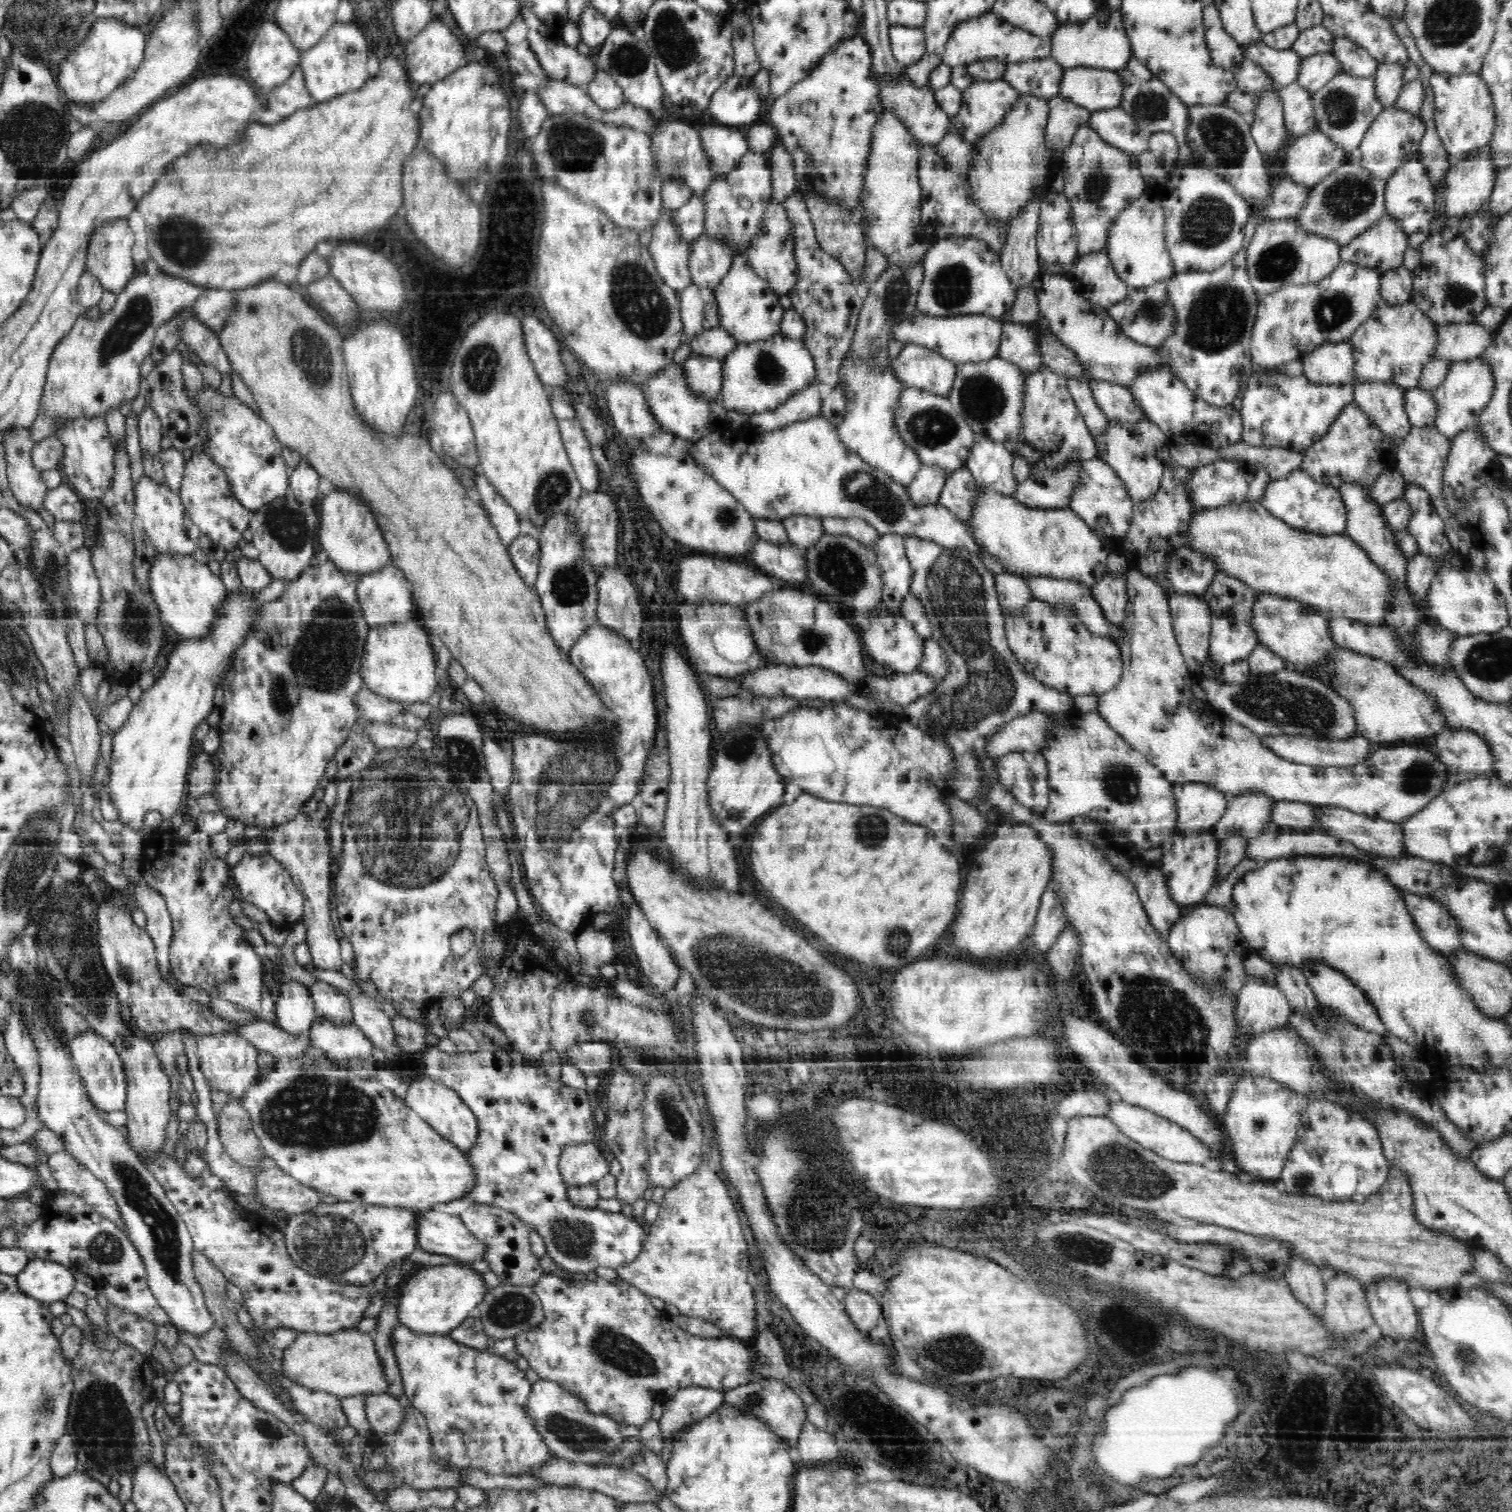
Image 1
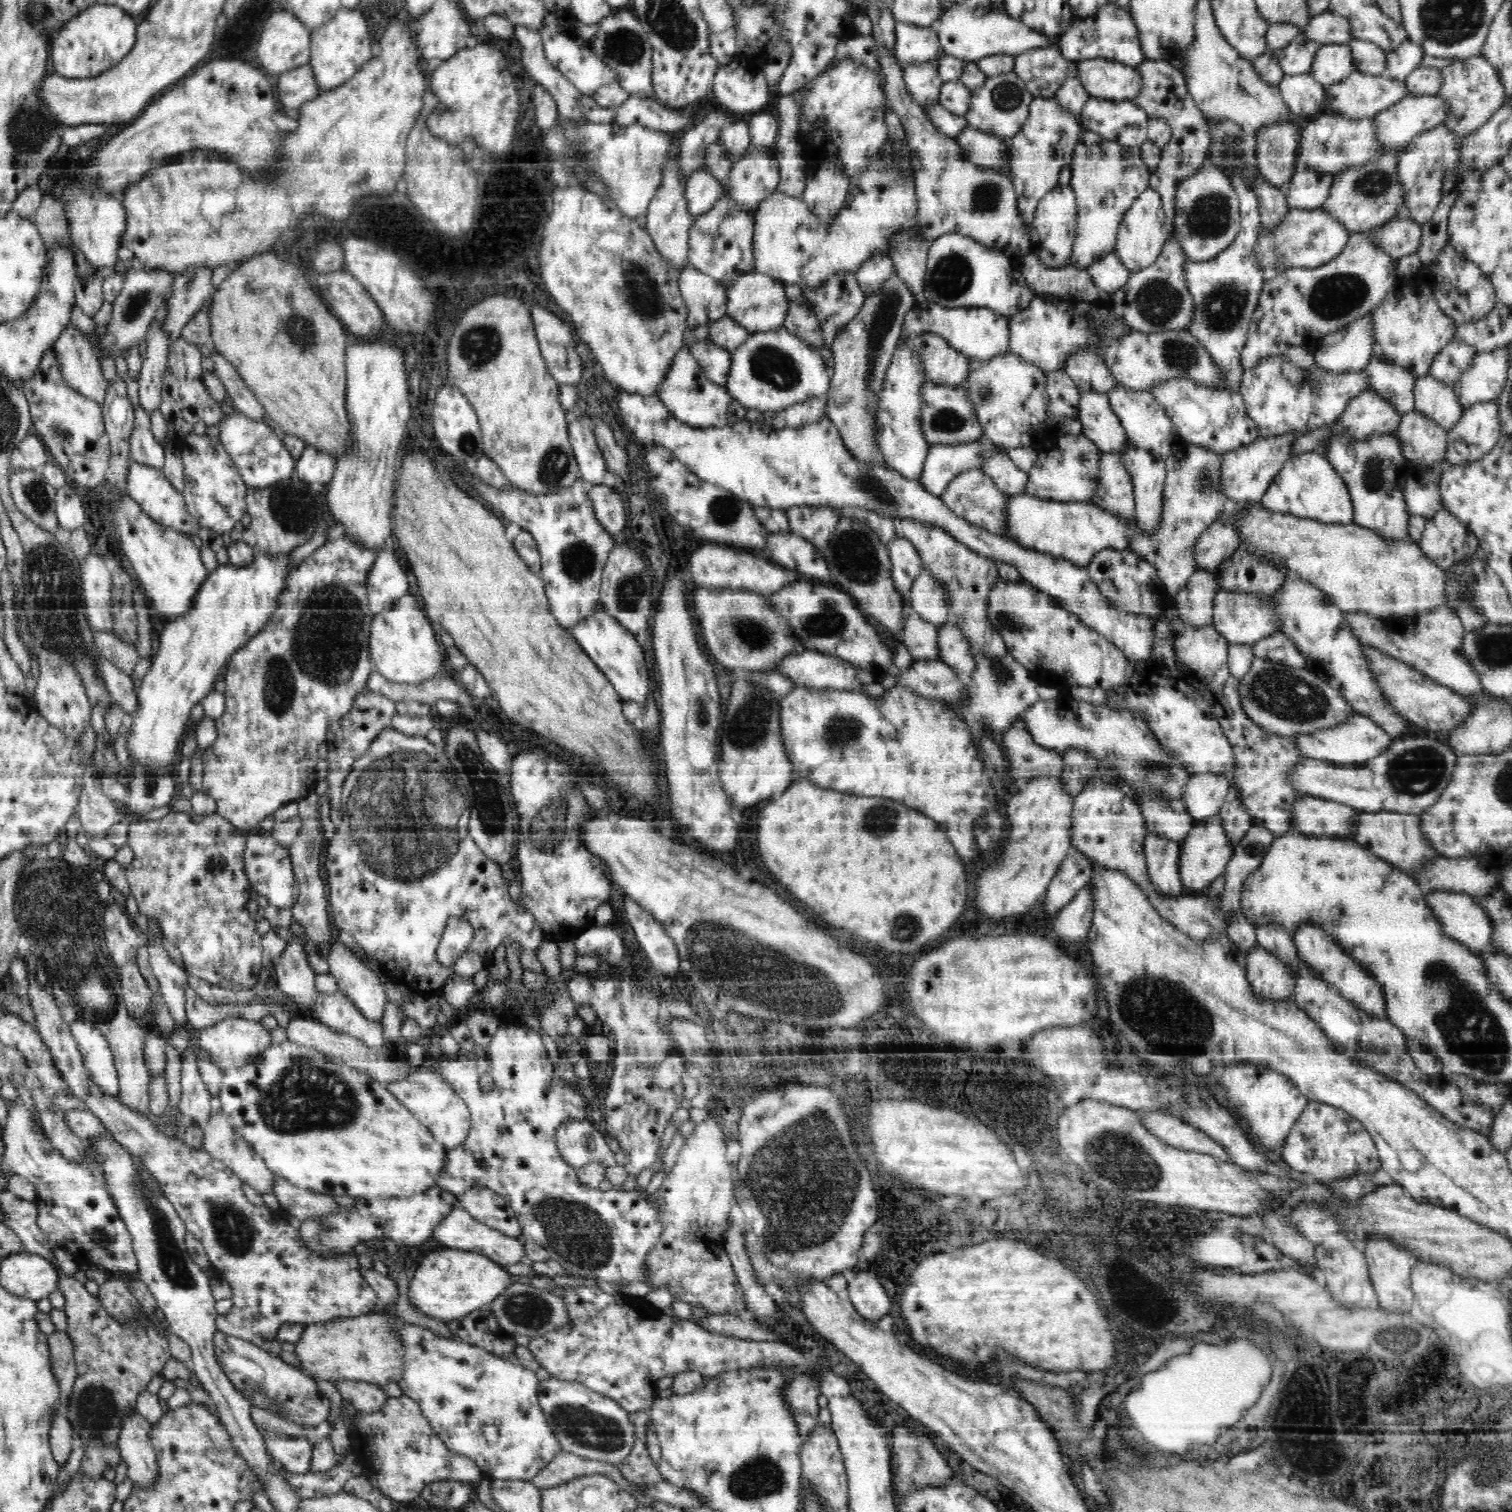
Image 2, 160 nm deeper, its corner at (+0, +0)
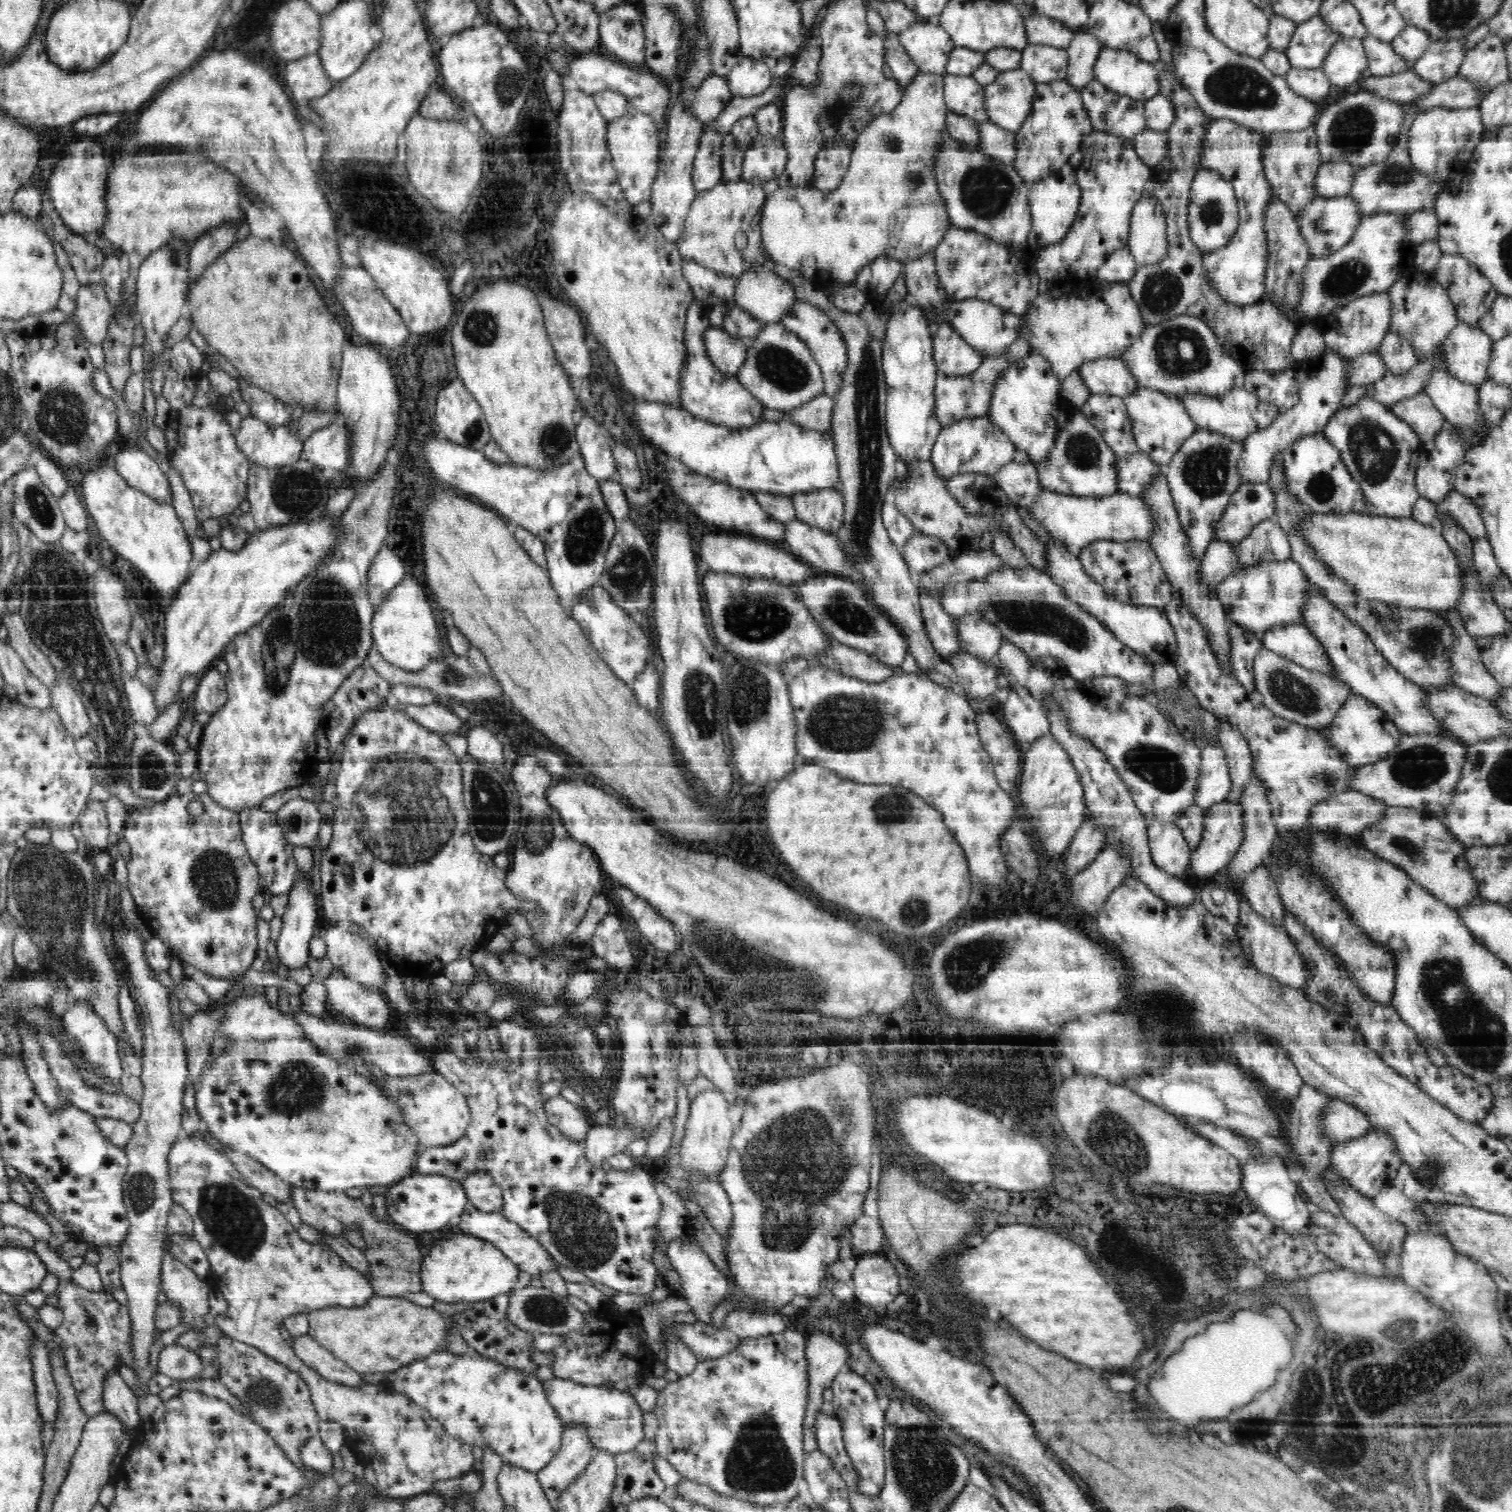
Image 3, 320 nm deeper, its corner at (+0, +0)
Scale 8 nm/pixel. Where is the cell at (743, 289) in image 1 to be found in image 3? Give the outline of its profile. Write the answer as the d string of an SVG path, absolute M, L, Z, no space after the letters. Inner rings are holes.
M771 271L746 272L744 275L740 275L735 284L733 299L739 310L746 311L751 318L758 319L764 324L778 323L782 315L785 315L797 301L792 283L784 281L780 275Z

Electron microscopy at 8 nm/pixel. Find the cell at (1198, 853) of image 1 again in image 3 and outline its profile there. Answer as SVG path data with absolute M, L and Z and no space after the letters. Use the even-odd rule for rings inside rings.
M1224 799L1221 803L1213 804L1205 811L1203 816L1203 832L1196 852L1192 854L1192 872L1198 878L1208 878L1218 874L1222 868L1229 868L1230 861L1242 846L1244 840L1244 819L1242 819L1242 806L1230 803Z

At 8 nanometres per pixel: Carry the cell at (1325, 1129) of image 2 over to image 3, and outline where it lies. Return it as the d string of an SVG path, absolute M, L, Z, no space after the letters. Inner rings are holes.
M1338 1099L1331 1100L1322 1117L1324 1117L1322 1123L1330 1139L1332 1150L1338 1143L1343 1143L1348 1139L1357 1139L1372 1129L1370 1119L1366 1118L1362 1111Z

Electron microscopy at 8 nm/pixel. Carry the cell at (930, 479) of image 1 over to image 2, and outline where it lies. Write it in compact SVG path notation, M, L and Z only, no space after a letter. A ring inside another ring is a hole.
M984 434L977 442L962 446L931 446L919 482L926 491L940 496L951 480L960 473L979 469L981 460L997 447Z

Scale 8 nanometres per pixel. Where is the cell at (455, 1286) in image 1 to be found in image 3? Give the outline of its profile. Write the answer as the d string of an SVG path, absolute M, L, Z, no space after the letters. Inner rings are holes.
M455 1235L436 1244L422 1260L424 1292L442 1302L482 1303L512 1291L520 1269L498 1247L470 1235Z

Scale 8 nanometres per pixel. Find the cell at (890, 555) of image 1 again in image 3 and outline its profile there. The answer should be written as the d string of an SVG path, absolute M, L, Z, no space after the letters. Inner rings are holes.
M915 535L904 546L904 561L908 564L909 570L916 577L919 574L945 564L950 560L948 551L936 538L926 535Z

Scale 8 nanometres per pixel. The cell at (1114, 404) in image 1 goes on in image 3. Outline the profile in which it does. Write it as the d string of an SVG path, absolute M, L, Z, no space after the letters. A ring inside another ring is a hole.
M1139 387L1123 397L1128 418L1131 420L1131 431L1135 446L1144 455L1150 455L1157 465L1166 466L1186 439L1197 429L1192 417L1186 413L1184 403L1172 394Z

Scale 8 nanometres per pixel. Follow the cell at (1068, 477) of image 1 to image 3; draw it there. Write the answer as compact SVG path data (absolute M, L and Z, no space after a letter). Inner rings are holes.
M1082 412L1072 416L1061 415L1061 425L1057 431L1054 447L1044 462L1036 464L1038 479L1043 490L1057 492L1062 495L1074 495L1077 497L1101 498L1118 493L1118 467L1115 464L1117 454L1104 442L1104 437L1096 427L1088 421Z

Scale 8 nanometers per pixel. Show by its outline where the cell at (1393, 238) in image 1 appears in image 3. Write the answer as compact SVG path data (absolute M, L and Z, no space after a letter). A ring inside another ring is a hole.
M1434 209L1411 213L1405 221L1405 240L1416 247L1428 240L1437 240L1439 226Z

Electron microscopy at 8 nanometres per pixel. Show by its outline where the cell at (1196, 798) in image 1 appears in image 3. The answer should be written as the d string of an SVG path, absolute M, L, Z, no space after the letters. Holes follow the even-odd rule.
M1208 744L1201 751L1198 788L1195 790L1195 804L1206 811L1213 804L1221 803L1230 794L1232 779L1222 746Z

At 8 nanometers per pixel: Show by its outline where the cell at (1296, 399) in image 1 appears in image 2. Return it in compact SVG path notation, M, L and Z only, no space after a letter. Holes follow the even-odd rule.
M1273 356L1262 359L1256 367L1245 369L1238 390L1246 405L1246 412L1254 422L1258 438L1272 438L1272 436L1302 436L1312 434L1320 428L1330 426L1338 420L1347 404L1362 391L1368 389L1368 375L1364 369L1348 372L1330 372L1313 364L1309 369L1303 369L1288 361L1284 356Z

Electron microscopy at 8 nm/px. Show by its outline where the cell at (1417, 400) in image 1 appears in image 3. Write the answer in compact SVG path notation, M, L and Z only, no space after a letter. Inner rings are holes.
M1432 370L1428 376L1428 382L1424 386L1424 393L1430 395L1432 402L1436 405L1436 409L1444 415L1446 424L1466 425L1478 431L1481 421L1484 420L1482 409L1478 405L1479 385L1468 384L1454 378L1444 370Z

